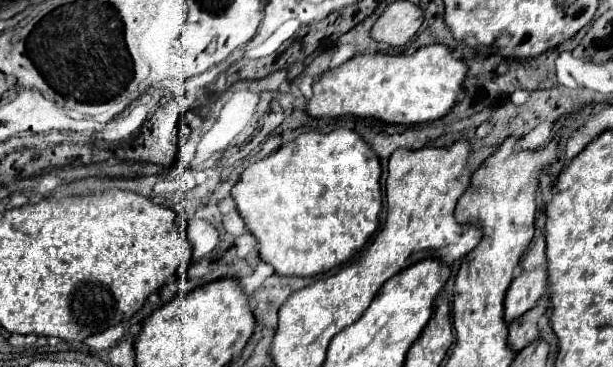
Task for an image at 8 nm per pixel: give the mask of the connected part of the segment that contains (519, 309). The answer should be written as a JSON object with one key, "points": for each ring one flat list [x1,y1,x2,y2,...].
{"points":[[537,266,535,270,523,270,509,286,505,298,505,320,511,322,523,312,531,310,539,296,547,290,547,270]]}

